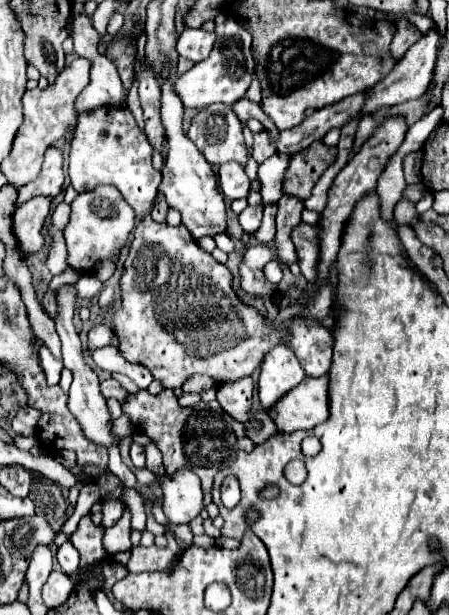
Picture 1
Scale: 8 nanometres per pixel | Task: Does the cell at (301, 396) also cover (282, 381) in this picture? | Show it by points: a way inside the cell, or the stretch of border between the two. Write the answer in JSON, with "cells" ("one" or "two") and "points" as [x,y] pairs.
{"cells":"two","points":[[268,413],[281,398],[285,397],[285,394],[296,388],[306,376]]}

